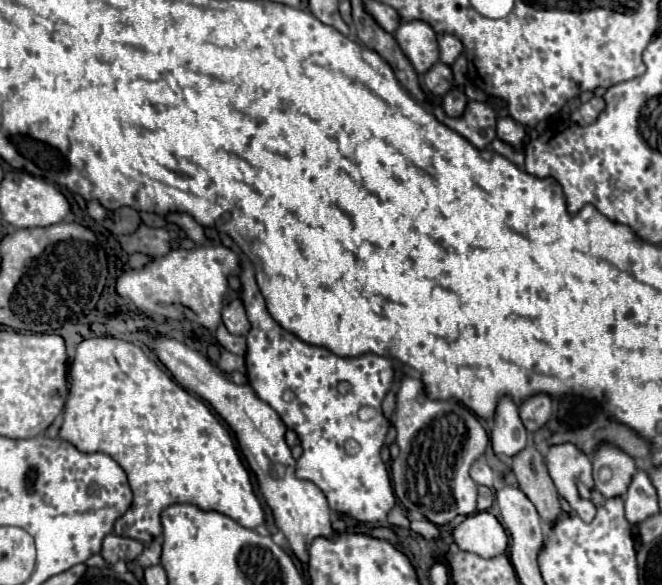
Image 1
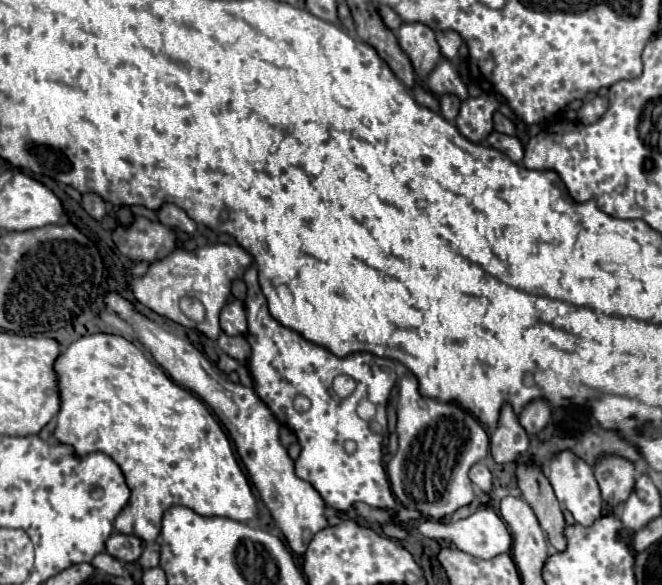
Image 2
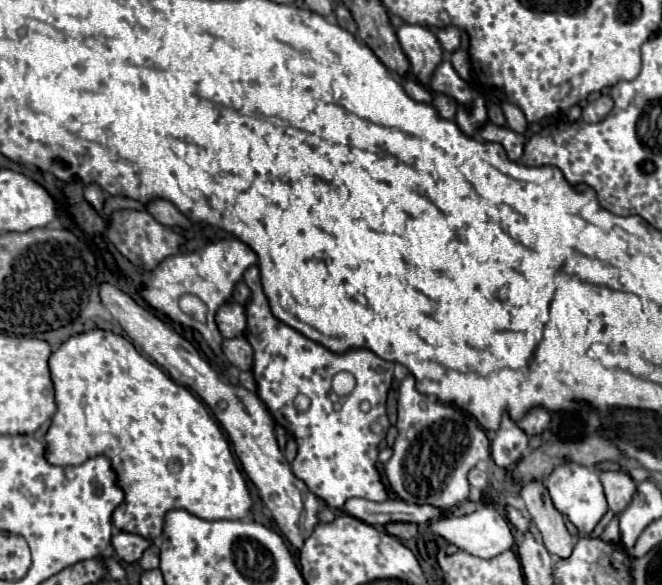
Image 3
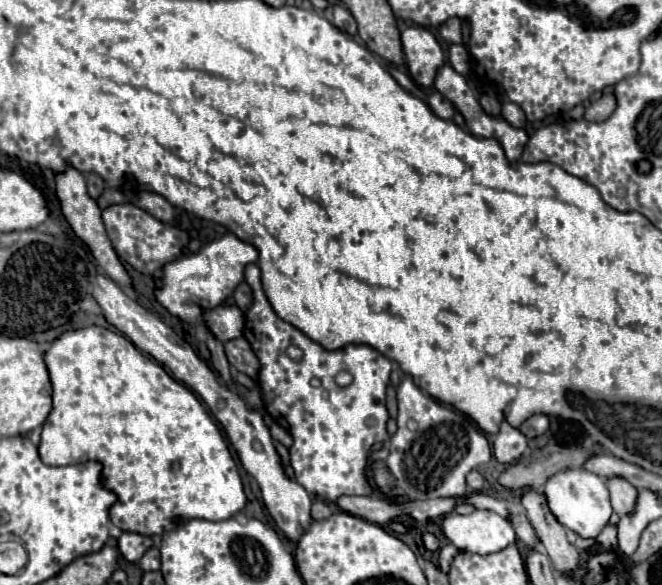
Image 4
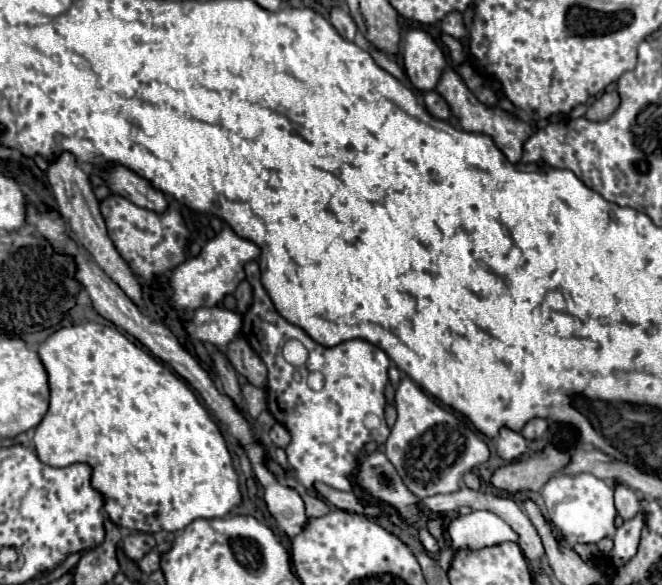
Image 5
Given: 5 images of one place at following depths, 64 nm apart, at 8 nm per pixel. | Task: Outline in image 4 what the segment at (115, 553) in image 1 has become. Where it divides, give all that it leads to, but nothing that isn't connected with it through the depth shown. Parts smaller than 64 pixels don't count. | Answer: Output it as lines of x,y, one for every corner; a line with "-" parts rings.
124,532
124,534
118,538
120,554
122,554
128,562
138,562
152,544
154,544
154,542
152,542
150,536
142,536
142,534
134,534
134,532

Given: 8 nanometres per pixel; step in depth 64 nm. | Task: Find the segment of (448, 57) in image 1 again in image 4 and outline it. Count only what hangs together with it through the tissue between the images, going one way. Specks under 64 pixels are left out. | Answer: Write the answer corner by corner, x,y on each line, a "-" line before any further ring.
448,18
442,26
440,26
440,34
446,42
462,42
462,26
458,18

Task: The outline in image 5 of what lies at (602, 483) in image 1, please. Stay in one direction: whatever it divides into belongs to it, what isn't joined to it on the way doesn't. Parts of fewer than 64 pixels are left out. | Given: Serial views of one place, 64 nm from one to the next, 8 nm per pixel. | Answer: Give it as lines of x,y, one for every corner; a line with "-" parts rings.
618,484
618,486
616,486
616,490
614,490
614,500
616,500
616,510
618,510
618,514
620,514
624,520
634,518
634,516
638,514
638,510
640,510
640,498
638,498
638,494
636,494
632,488
624,486
624,484

